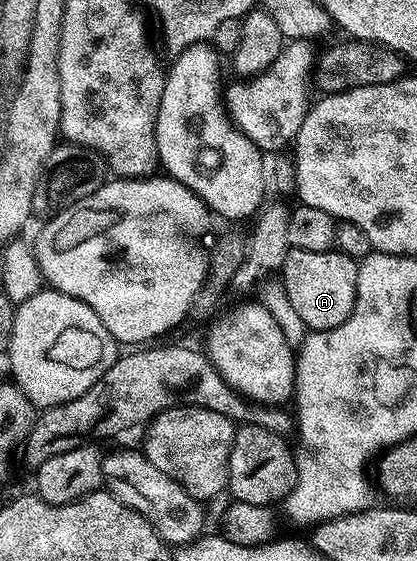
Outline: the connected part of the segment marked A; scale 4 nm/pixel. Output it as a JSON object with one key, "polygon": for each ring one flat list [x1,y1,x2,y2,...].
{"polygon":[[291,249,279,272,279,283,285,287,287,298,306,323,310,332,330,331,347,317,357,296,358,260,336,249,323,253,307,253,307,249]]}

